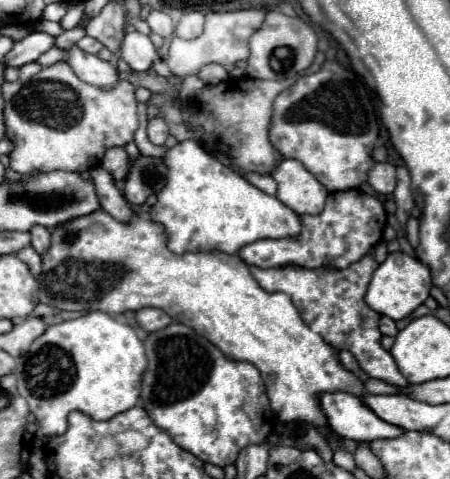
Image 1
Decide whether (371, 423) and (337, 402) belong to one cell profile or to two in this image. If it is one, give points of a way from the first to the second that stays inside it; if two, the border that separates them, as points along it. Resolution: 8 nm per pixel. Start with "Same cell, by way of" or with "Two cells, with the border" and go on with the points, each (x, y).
Same cell, by way of (357, 415)

